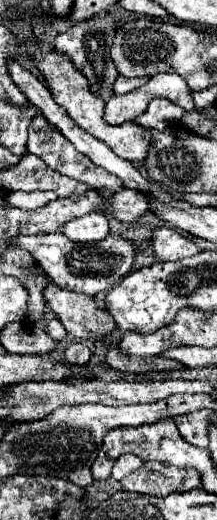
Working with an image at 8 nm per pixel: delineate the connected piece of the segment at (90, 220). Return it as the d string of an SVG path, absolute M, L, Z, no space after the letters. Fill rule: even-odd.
M91 211L79 219L71 219L61 229L71 241L99 241L109 235L107 217L103 211Z

